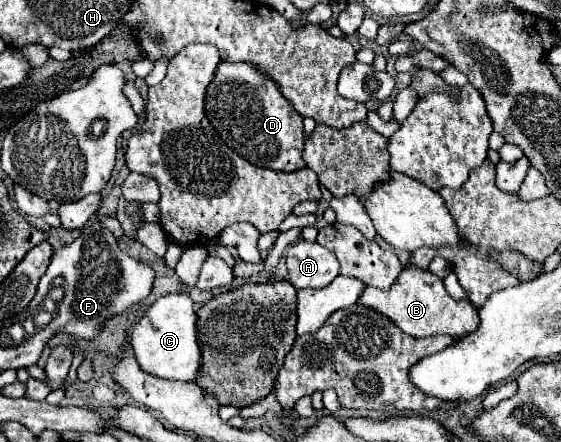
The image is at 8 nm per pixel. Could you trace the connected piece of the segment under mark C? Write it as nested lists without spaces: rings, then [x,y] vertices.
[[[186,294],[158,298],[138,324],[130,330],[130,344],[140,368],[160,378],[194,382],[200,370],[200,348],[196,342],[196,306]]]

